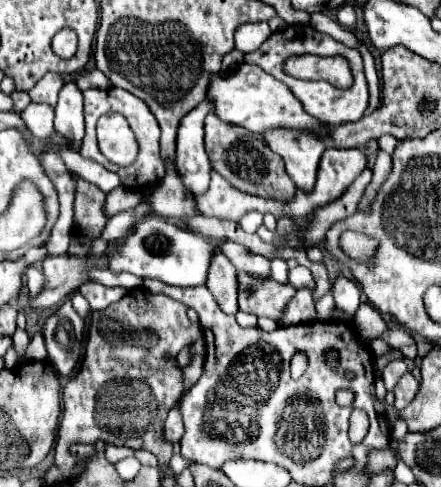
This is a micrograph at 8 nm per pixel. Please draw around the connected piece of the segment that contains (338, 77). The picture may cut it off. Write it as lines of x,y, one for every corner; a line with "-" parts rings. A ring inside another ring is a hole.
300,55
288,59
284,65
292,77
318,81
324,79
341,89
350,88
353,75
348,61
340,57
318,57
318,55

